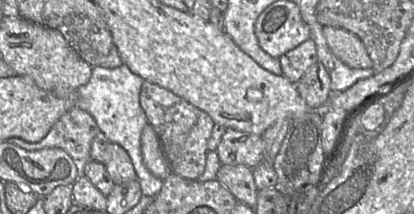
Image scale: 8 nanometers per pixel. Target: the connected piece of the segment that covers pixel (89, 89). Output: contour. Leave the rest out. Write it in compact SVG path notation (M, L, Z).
M122 64L107 69L92 67L90 80L74 94L75 106L89 113L106 138L120 145L129 155L141 187L142 196L154 197L162 188L163 180L154 176L145 166L141 151L141 135L147 119L140 106L139 94L145 80Z

